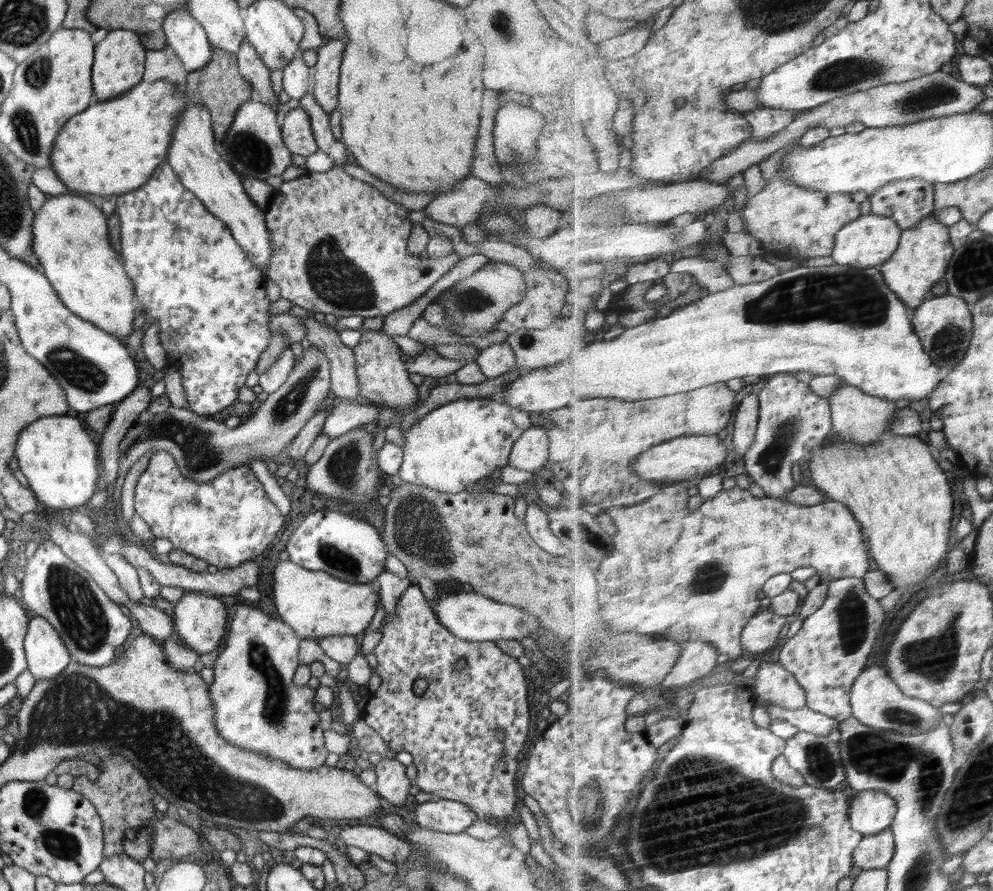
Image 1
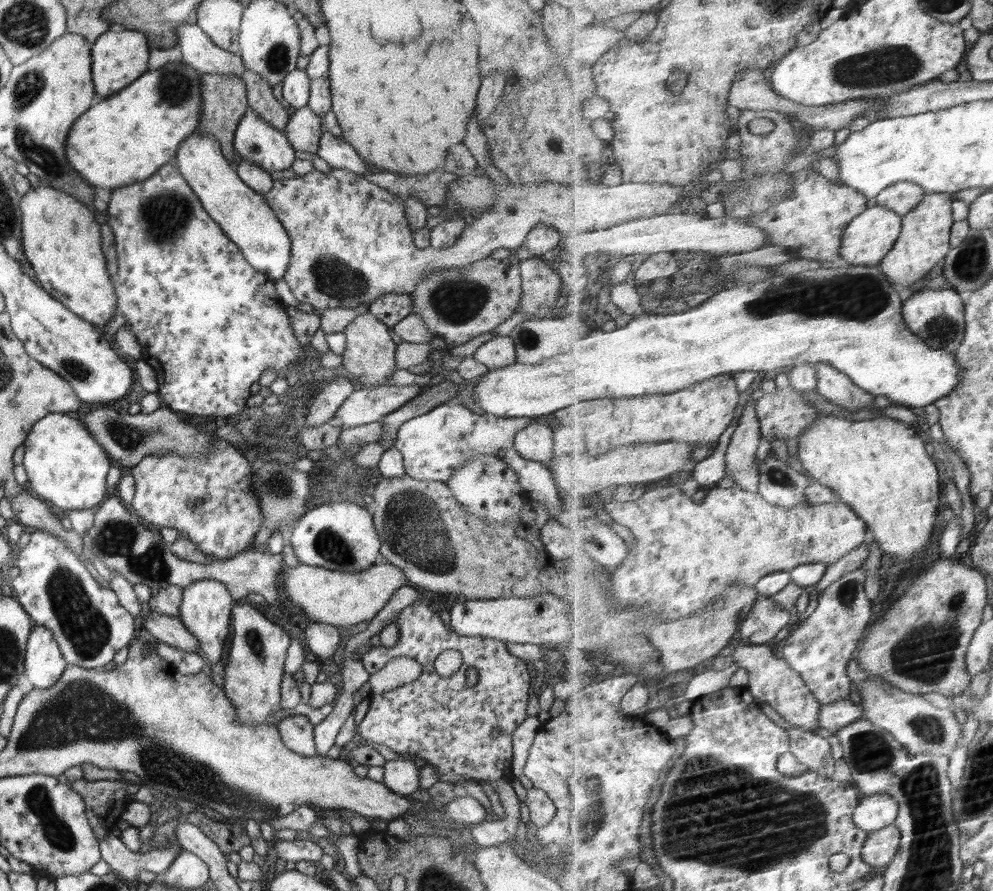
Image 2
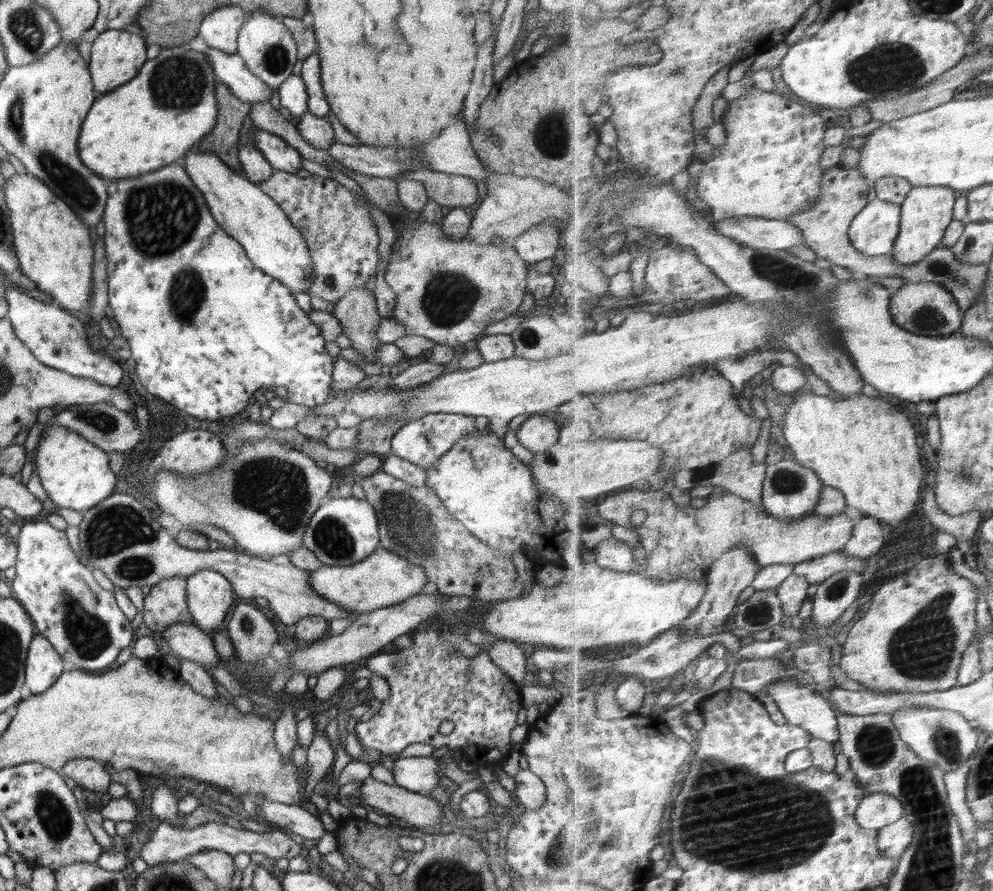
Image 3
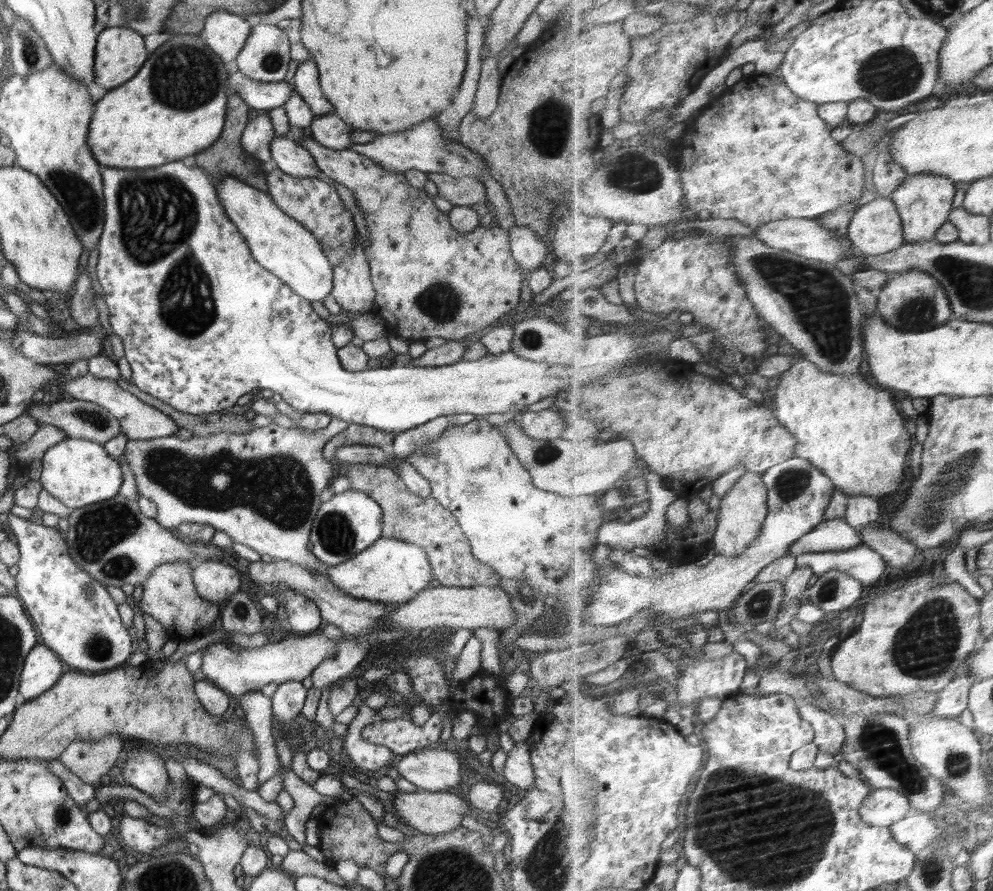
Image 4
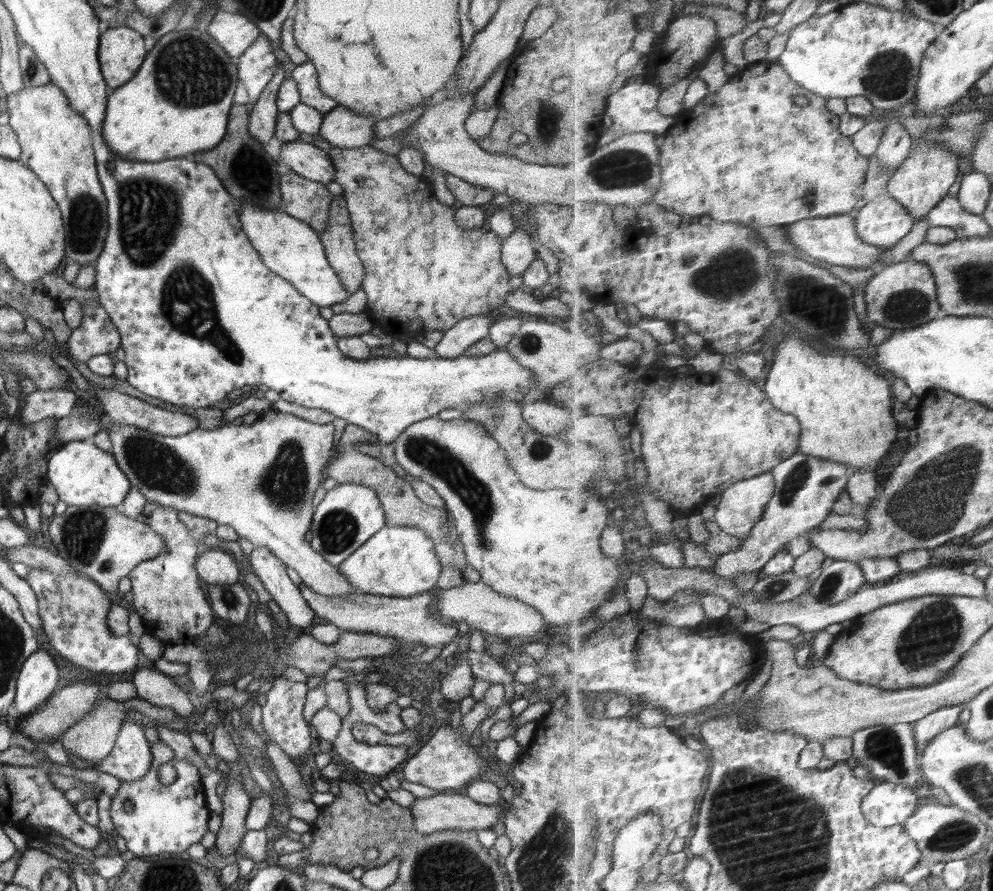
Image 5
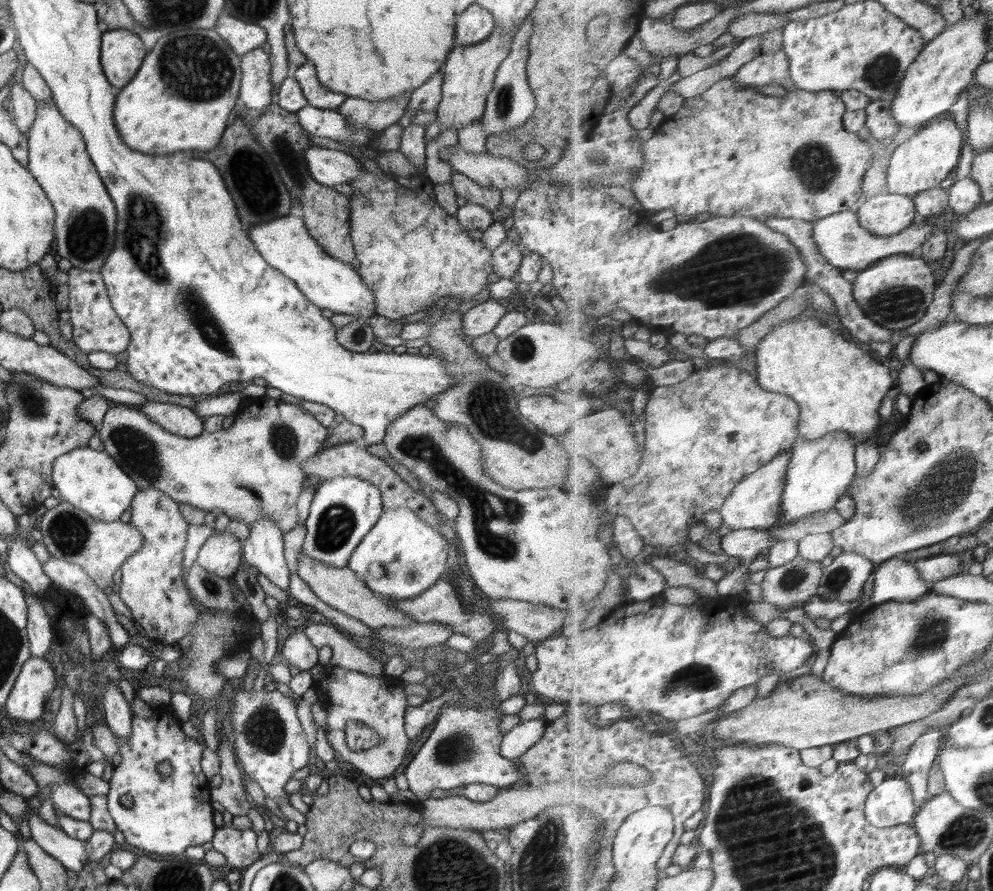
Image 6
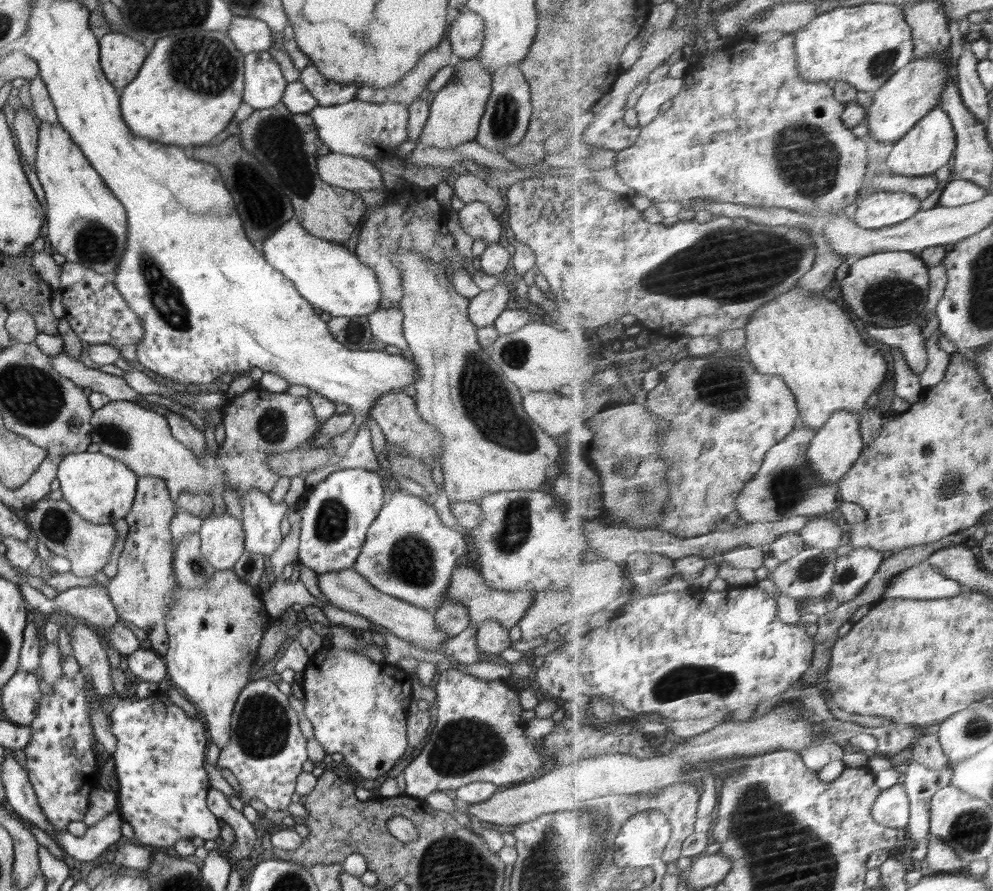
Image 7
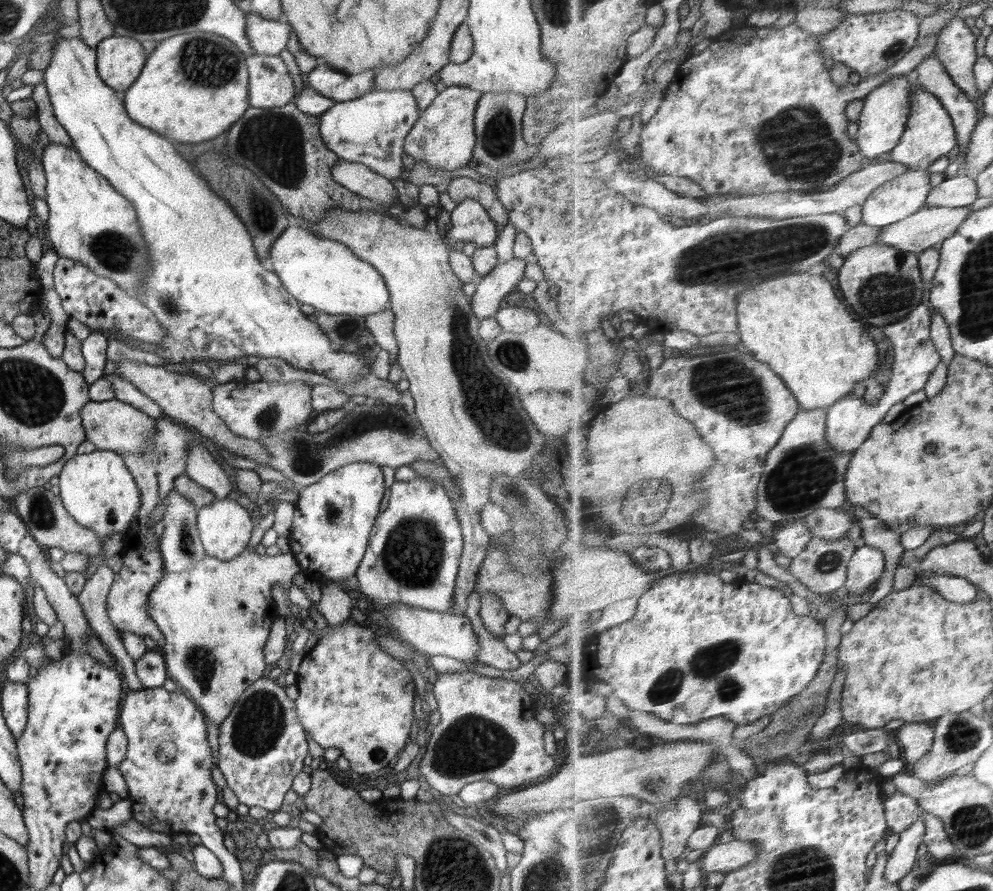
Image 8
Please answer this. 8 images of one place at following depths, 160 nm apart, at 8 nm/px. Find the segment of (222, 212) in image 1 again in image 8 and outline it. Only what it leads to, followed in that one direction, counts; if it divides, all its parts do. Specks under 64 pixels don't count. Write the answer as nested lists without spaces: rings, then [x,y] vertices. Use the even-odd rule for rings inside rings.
[[[288,226],[272,243],[269,259],[285,289],[302,304],[326,314],[368,316],[389,306],[389,291],[382,276],[341,242],[305,228]]]

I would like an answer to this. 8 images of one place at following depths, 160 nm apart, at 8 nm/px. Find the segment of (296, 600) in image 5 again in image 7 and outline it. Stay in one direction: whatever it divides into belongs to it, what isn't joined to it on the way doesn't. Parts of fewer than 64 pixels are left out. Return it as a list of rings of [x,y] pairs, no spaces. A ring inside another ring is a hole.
[[[251,488],[239,500],[242,506],[242,526],[245,534],[245,550],[262,554],[267,561],[282,544],[284,538],[281,522],[289,504],[274,502],[269,495]]]

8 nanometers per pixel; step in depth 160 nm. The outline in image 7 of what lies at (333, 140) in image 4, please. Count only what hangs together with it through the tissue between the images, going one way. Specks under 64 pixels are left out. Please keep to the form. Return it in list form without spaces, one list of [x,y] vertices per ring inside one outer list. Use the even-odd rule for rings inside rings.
[[[446,31],[436,48],[429,50],[398,84],[386,88],[359,87],[355,99],[364,102],[401,102],[409,106],[411,102],[425,95],[428,81],[441,68],[454,65],[458,60]]]

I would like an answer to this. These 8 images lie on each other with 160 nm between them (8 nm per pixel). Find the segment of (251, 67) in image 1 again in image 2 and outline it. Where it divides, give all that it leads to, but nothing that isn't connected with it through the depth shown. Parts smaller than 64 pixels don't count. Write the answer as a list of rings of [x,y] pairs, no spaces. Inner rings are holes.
[[[245,66],[241,76],[247,88],[247,100],[249,106],[266,124],[284,133],[288,124],[289,115],[280,101],[272,95],[272,89],[260,75],[253,73]]]

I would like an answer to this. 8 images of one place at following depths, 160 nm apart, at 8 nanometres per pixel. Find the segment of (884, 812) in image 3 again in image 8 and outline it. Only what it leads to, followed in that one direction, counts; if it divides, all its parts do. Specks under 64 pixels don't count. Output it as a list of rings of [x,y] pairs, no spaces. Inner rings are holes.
[[[896,791],[885,797],[887,807],[887,821],[893,831],[899,834],[907,831],[924,814],[918,798],[908,793]]]

